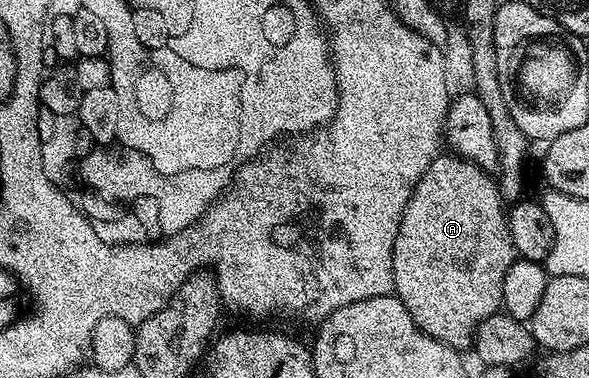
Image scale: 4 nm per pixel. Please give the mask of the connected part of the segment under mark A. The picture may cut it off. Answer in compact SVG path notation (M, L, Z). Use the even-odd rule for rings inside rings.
M441 152L415 184L397 229L393 245L395 296L424 334L458 352L468 351L478 324L502 309L503 276L515 261L515 251L509 235L507 210L501 205L499 182L490 171L452 152Z

